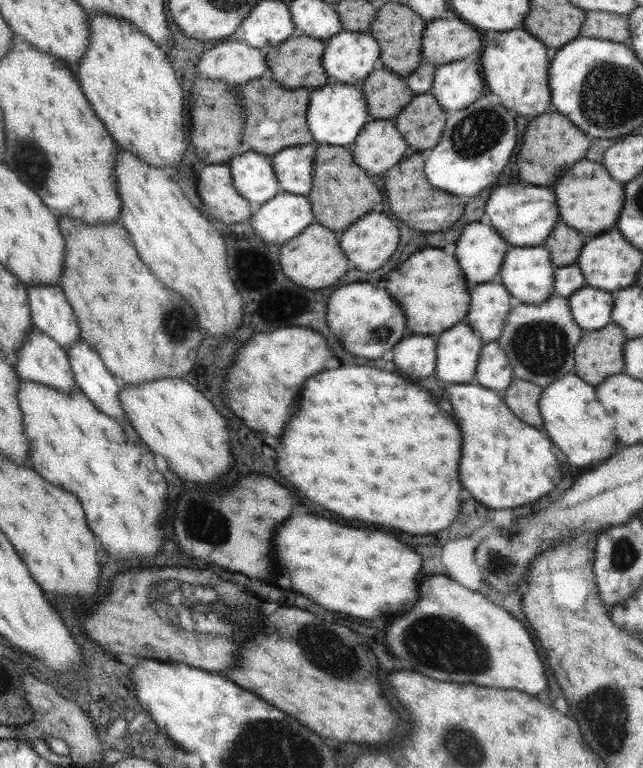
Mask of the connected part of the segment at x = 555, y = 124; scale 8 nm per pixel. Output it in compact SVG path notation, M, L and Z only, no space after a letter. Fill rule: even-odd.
M555 110L533 117L523 132L521 147L517 152L517 174L523 182L533 186L547 186L559 180L559 176L567 170L567 166L584 158L590 145L590 139L573 126L562 114Z

